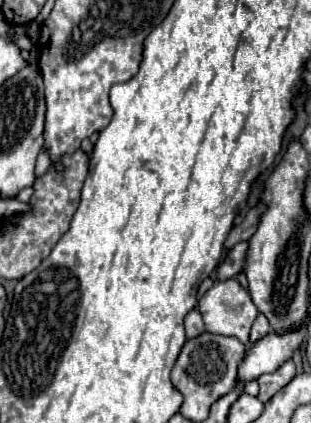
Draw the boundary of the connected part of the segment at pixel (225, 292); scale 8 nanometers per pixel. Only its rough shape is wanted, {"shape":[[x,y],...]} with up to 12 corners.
{"shape":[[235,278],[199,300],[207,332],[249,342],[259,314]]}

